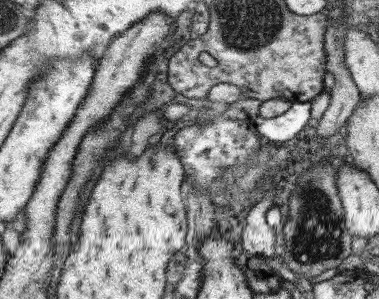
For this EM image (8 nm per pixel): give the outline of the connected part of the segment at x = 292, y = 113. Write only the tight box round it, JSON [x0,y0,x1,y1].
[253,103,308,145]

